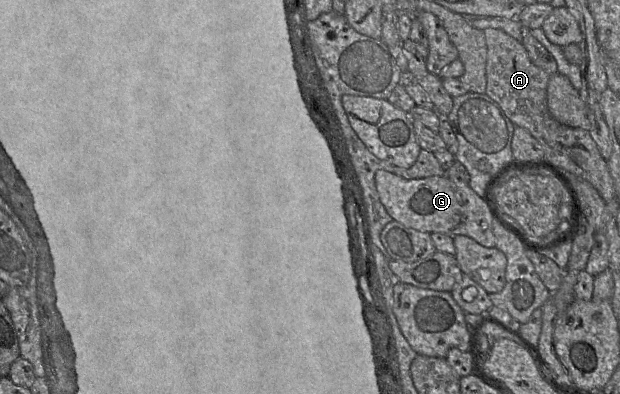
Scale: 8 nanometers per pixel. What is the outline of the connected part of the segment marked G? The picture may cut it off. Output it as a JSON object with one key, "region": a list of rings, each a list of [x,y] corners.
{"region":[[[385,170],[376,171],[375,185],[380,201],[394,221],[420,232],[464,235],[484,247],[496,247],[492,223],[497,219],[484,195],[478,196],[468,185],[457,185],[447,176],[407,180]]]}

